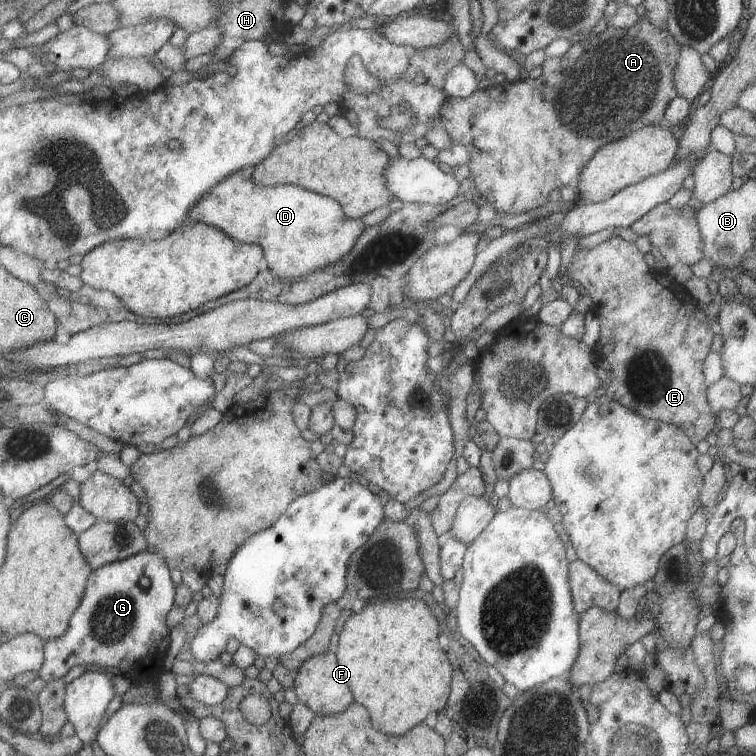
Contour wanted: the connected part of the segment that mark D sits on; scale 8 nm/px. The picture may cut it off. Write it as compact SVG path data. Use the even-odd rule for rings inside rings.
M243 172L225 178L193 206L189 217L215 226L241 243L263 247L265 265L283 280L305 278L341 262L345 254L353 252L367 228L362 219L348 218L344 207L333 198L291 184L259 186Z

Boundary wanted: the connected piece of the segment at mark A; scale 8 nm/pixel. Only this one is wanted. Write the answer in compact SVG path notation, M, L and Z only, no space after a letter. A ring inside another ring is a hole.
M645 16L638 18L637 22L629 28L612 28L605 27L600 33L586 32L578 39L578 42L570 43L569 49L563 56L559 58L545 57L541 64L541 74L535 80L521 78L519 81L505 80L498 86L476 89L467 98L457 98L447 96L446 102L440 110L440 117L443 121L443 126L452 144L465 146L469 152L469 180L473 182L475 190L480 197L485 198L487 205L495 210L498 216L504 214L521 214L540 207L548 202L548 193L553 189L560 189L563 186L569 186L575 190L578 184L579 174L585 168L585 164L589 162L591 156L598 149L607 145L609 142L615 142L633 131L641 129L643 126L663 125L665 110L667 104L676 98L677 92L673 87L672 75L674 68L677 65L680 47L677 42L671 37L671 34L664 29L659 29L648 22ZM547 88L553 89L554 96L552 100L544 100L541 93Z

